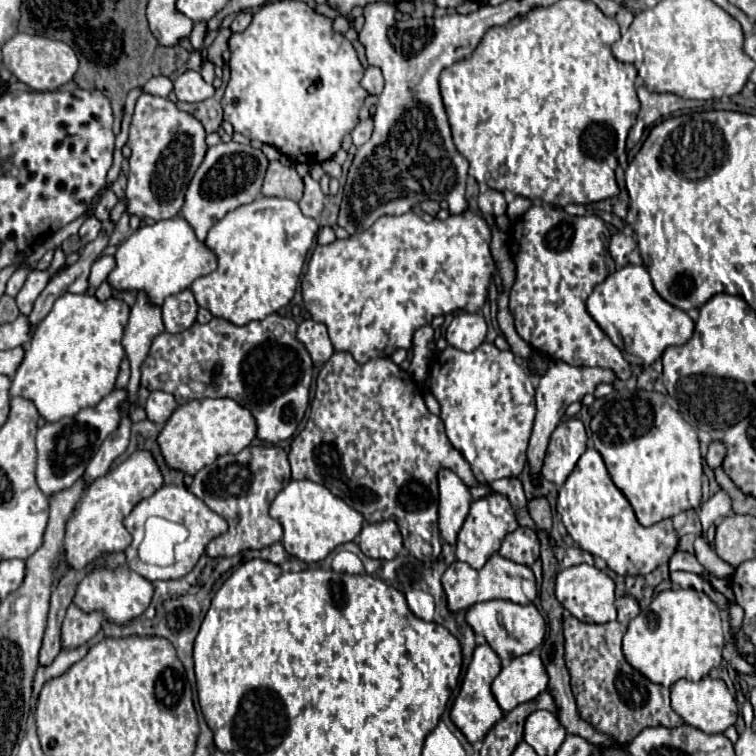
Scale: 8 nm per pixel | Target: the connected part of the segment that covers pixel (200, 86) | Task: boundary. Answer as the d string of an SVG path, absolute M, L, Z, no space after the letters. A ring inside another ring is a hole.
M187 70L183 72L181 76L177 76L177 80L173 82L175 88L175 96L177 100L183 100L183 102L201 102L201 100L207 100L213 96L215 88L211 84L207 84L199 72L195 70Z

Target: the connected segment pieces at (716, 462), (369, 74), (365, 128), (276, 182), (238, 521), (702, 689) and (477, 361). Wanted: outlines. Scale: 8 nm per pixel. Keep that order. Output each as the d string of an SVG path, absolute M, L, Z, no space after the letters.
M713 442L713 444L709 446L709 452L707 452L707 462L709 462L709 466L711 466L711 468L721 466L723 456L725 456L725 446L723 446L723 442Z
M369 66L369 68L365 70L365 76L363 76L363 80L361 80L361 86L367 90L367 94L379 96L381 90L383 90L383 76L381 76L381 70Z
M371 118L361 120L361 122L353 128L353 132L351 132L351 136L353 136L353 144L355 144L355 146L365 144L365 142L371 138L371 132L373 132L373 120L371 120Z
M269 162L263 182L263 196L291 198L299 202L303 196L303 180L293 166L285 166L281 162Z
M247 446L239 454L219 456L211 466L199 470L193 478L191 492L201 498L213 512L223 516L229 530L207 544L207 554L235 556L241 550L259 550L283 538L283 528L269 516L269 504L291 482L287 452L279 446Z
M701 678L699 682L679 680L671 686L671 706L673 710L693 728L699 728L707 734L721 734L737 720L737 704L735 698L729 694L727 684L723 680L715 678Z
M483 342L473 352L447 346L431 366L429 386L441 406L451 444L471 464L479 482L521 474L535 418L535 386L511 350L499 350L491 342Z

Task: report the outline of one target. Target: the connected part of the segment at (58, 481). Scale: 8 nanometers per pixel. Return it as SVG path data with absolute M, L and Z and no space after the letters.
M115 388L109 396L105 396L95 408L85 408L73 418L63 418L59 422L45 424L37 430L37 484L43 494L51 496L59 490L71 488L85 472L87 462L93 458L93 452L101 448L105 436L117 428L121 422L121 400L125 400L127 390Z

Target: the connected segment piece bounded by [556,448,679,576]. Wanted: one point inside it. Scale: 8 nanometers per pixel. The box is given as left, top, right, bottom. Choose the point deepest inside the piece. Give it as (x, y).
(596, 514)

